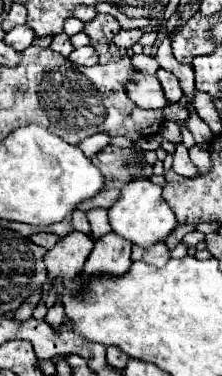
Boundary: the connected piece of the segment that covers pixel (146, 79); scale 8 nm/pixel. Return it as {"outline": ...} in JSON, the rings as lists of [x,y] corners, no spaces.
{"outline":[[[134,73],[130,85],[126,85],[126,91],[130,91],[130,99],[142,109],[164,109],[168,105],[156,75]]]}

